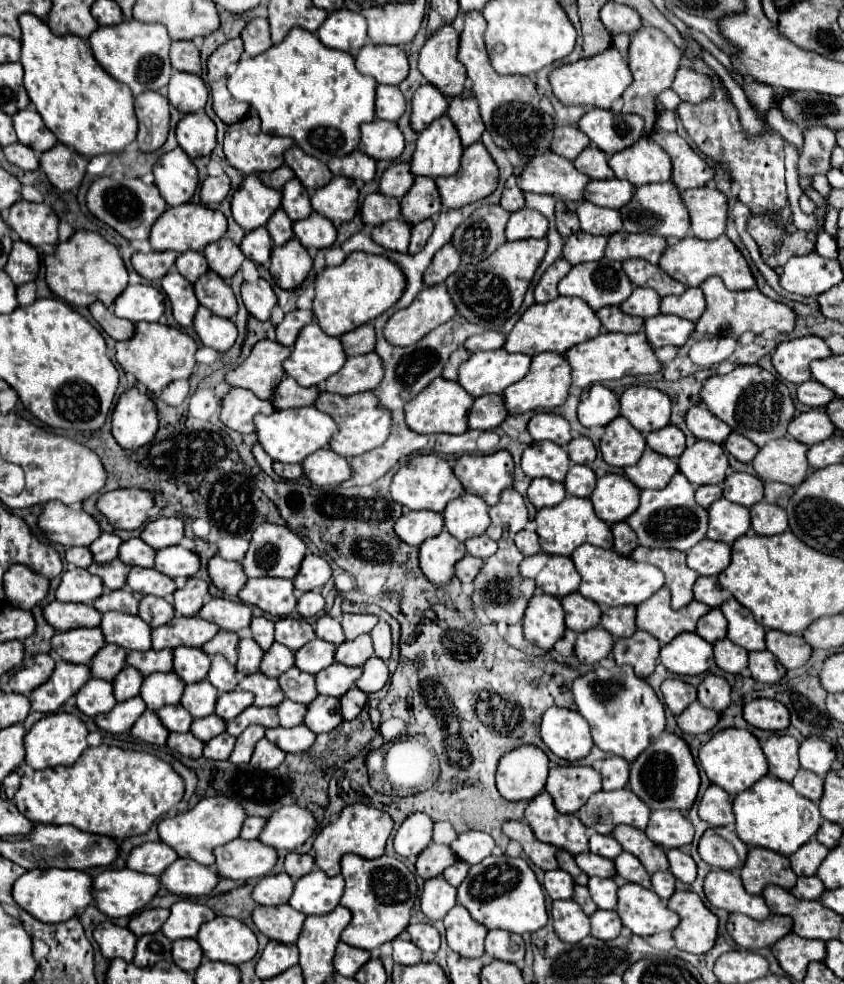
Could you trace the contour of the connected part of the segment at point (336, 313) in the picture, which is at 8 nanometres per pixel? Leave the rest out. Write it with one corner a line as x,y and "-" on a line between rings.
353,252
343,264
325,268
315,278
313,316
327,336
343,336
357,326
373,322
385,310
389,310
403,294
403,274
397,264
385,260
385,256
373,256
365,252

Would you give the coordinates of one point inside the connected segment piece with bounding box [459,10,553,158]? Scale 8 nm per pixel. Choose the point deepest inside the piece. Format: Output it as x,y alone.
509,105

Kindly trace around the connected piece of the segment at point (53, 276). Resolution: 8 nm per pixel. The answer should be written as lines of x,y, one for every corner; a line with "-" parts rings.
77,230
67,242
57,244
55,254
45,256
45,280
49,290
71,306
89,306
101,300
107,308
115,302
119,292
127,288
129,276
125,264
113,244
89,230

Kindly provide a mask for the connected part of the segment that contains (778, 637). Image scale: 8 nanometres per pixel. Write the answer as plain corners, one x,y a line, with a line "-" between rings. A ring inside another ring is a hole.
767,630
765,642
767,650
773,652
787,670
803,666
811,656
811,646
799,634
783,634
779,630

